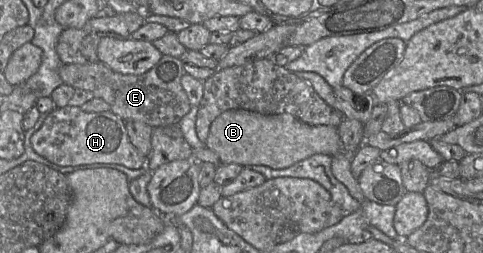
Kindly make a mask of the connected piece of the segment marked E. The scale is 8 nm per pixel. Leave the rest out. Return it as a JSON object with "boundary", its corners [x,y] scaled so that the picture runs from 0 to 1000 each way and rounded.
{"boundary":[[[335,217],[333,233],[292,296],[251,292],[207,241],[180,253],[128,253],[120,277],[133,332],[188,360],[195,383],[228,415],[228,439],[255,474],[286,474],[315,502],[369,494],[393,439],[395,411],[375,332],[383,289],[373,229]]]}

